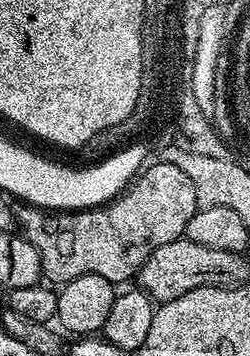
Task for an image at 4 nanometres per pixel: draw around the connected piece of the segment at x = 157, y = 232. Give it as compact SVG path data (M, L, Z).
M163 160L157 164L147 164L125 192L101 207L53 215L34 207L17 210L17 224L20 229L22 225L21 232L36 247L47 282L61 287L80 275L104 275L104 279L115 283L137 278L139 267L156 247L164 247L164 243L172 243L185 234L192 215L199 210L196 187L180 167Z

